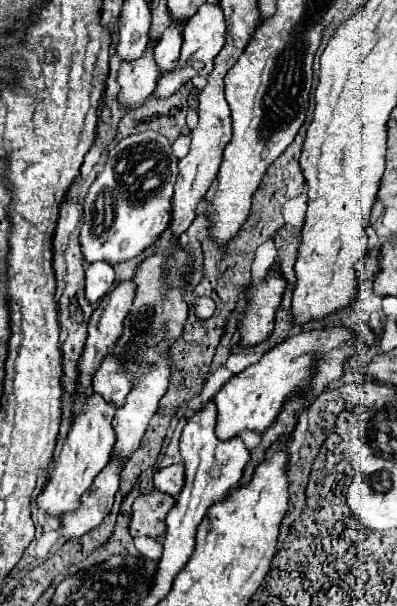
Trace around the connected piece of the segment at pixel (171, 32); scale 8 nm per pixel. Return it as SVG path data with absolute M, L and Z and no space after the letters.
M169 26L159 44L155 46L153 50L153 56L155 56L155 62L157 62L157 68L159 68L159 76L161 74L167 74L169 70L173 70L177 66L177 58L179 58L179 50L181 50L181 42L183 42L183 36L181 36L181 26Z

